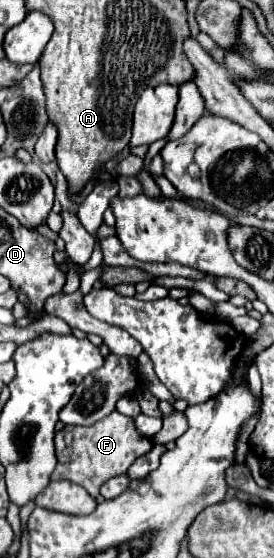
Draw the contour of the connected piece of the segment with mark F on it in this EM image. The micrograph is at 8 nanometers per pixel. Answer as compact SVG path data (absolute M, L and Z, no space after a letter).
M111 412L105 420L99 420L93 426L65 426L55 434L57 450L57 468L51 474L51 480L69 480L83 486L93 498L99 496L99 486L119 474L125 474L127 468L143 454L153 448L153 442L141 436L133 424L133 418L127 418L119 412Z

